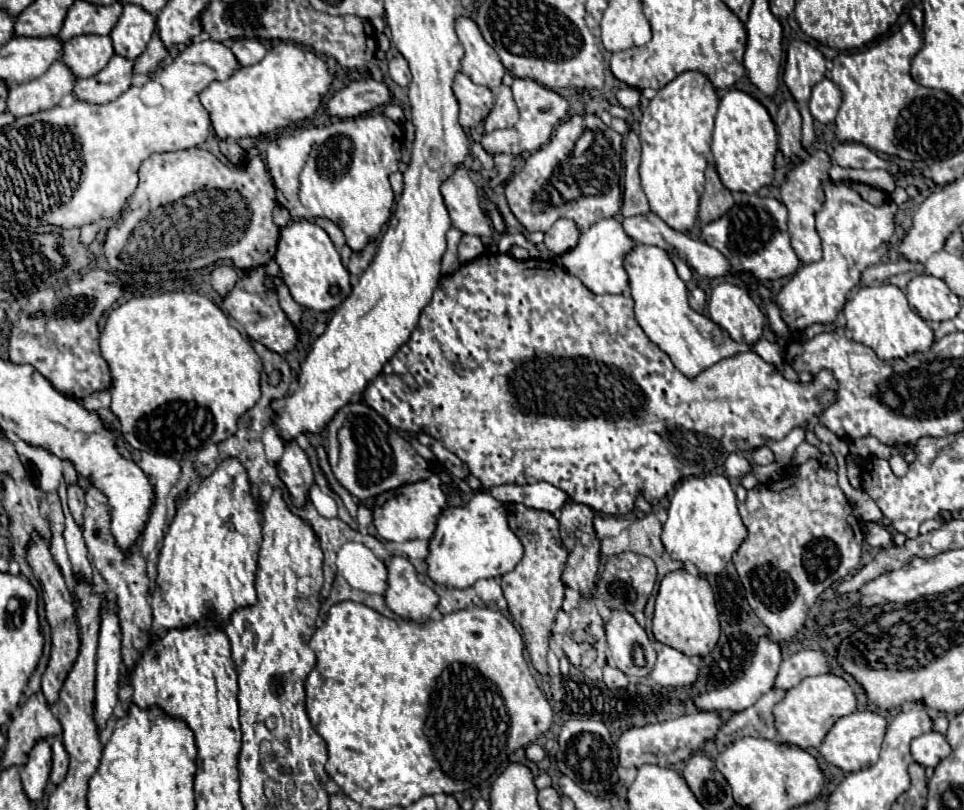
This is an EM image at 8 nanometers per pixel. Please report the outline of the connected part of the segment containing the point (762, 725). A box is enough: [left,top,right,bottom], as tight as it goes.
[715,690,785,746]

